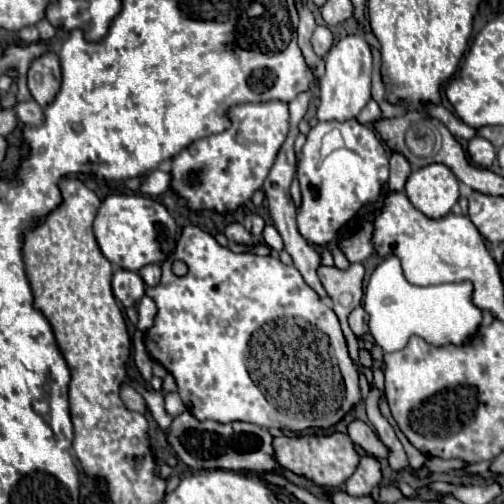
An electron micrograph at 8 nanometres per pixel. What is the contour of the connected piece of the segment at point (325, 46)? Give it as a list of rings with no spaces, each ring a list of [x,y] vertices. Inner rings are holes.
[[[316,27],[314,35],[312,35],[312,47],[316,51],[318,57],[324,57],[328,53],[328,49],[332,47],[332,31],[328,27]]]

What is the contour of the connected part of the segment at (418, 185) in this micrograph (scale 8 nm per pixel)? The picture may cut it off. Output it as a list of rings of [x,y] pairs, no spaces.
[[[432,163],[408,175],[406,197],[424,215],[438,219],[450,213],[460,197],[456,175],[442,163]]]

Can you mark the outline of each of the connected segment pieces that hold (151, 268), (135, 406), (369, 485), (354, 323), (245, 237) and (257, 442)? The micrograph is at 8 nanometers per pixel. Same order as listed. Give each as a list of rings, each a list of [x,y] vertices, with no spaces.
[[[156,263],[146,265],[146,267],[142,267],[142,269],[138,271],[138,275],[144,279],[146,285],[154,287],[154,285],[158,285],[158,281],[160,281],[160,265],[156,265]]]
[[[122,383],[120,385],[120,399],[124,401],[124,405],[130,411],[138,411],[138,413],[144,413],[146,411],[146,403],[144,403],[142,395],[136,389],[132,389],[128,383]]]
[[[364,455],[360,459],[358,469],[354,475],[346,481],[344,491],[354,497],[354,495],[368,495],[378,483],[382,481],[382,471],[380,471],[380,461],[372,455]]]
[[[356,307],[356,309],[350,313],[348,321],[350,321],[352,333],[354,333],[357,338],[361,338],[368,333],[368,313],[364,311],[364,307]]]
[[[230,223],[230,225],[226,225],[224,235],[226,235],[230,241],[236,241],[236,243],[250,243],[250,237],[252,237],[240,223]]]
[[[184,411],[182,415],[174,417],[168,431],[164,433],[172,451],[182,459],[190,469],[228,469],[228,471],[272,471],[280,469],[274,461],[272,449],[272,435],[258,425],[252,423],[216,423],[216,421],[198,421],[192,413]]]

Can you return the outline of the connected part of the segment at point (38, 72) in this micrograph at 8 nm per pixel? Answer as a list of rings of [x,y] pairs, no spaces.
[[[46,53],[32,61],[28,71],[28,87],[42,109],[54,101],[56,93],[60,91],[60,83],[62,71],[56,53]]]

